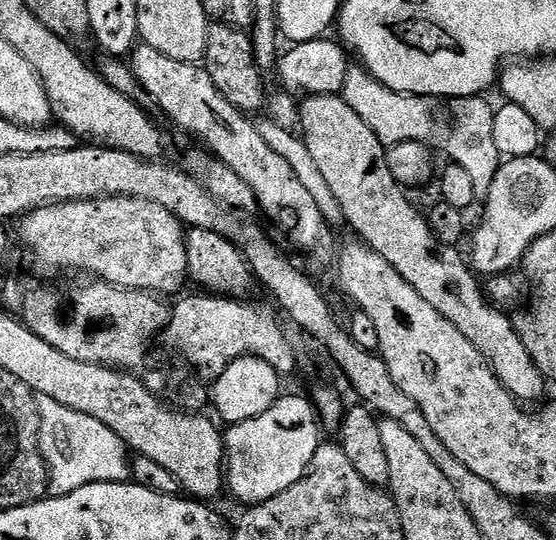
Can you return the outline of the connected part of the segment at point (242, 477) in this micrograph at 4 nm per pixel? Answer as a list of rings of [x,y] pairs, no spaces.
[[[292,394],[277,398],[262,416],[227,427],[224,434],[226,486],[243,504],[259,504],[286,492],[304,478],[314,452],[322,444],[322,423],[316,407],[307,397]]]

